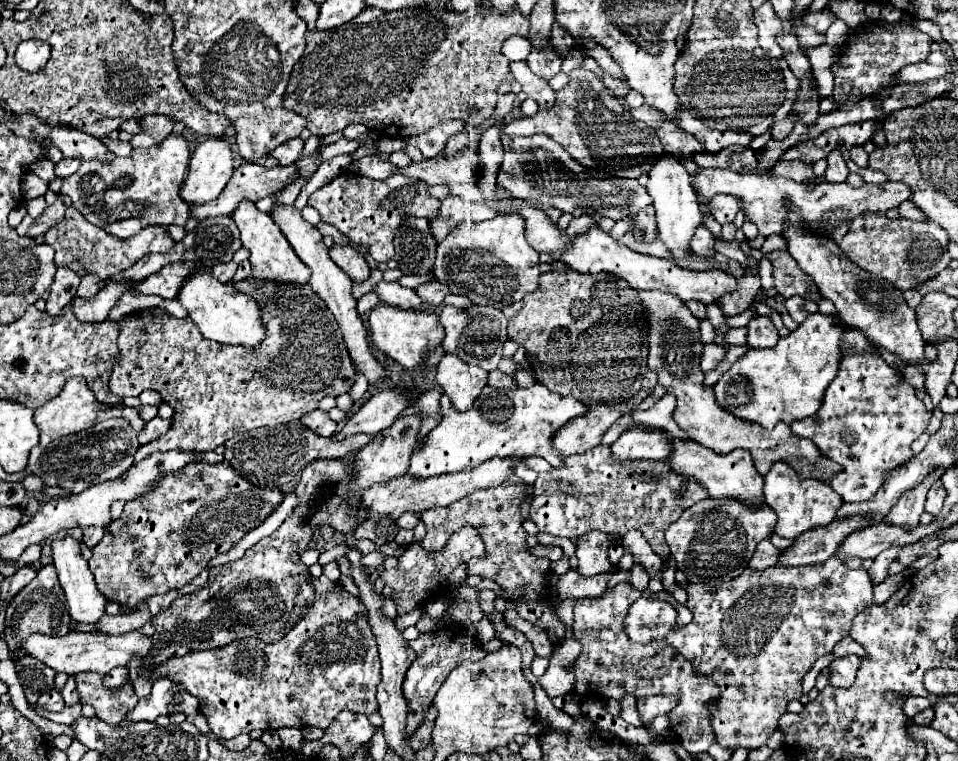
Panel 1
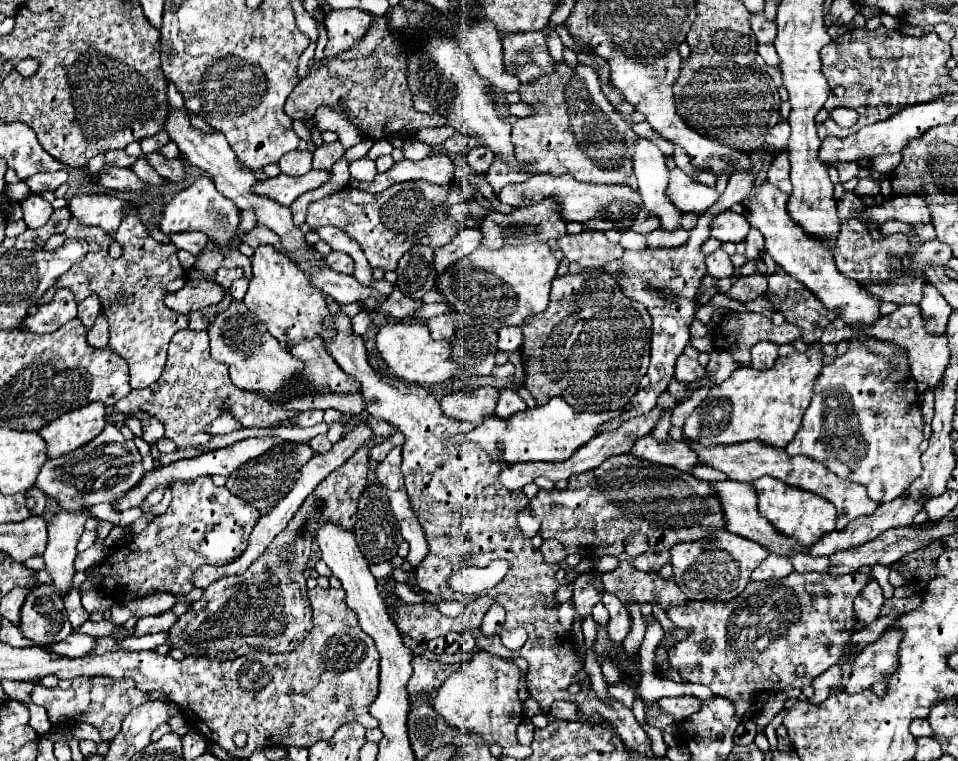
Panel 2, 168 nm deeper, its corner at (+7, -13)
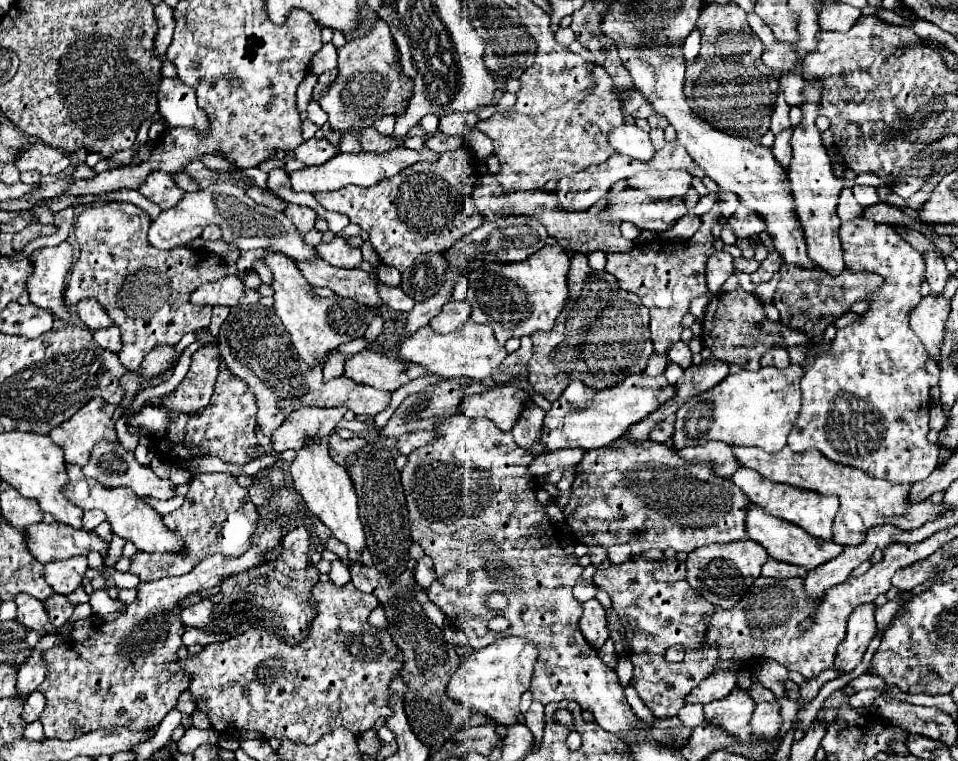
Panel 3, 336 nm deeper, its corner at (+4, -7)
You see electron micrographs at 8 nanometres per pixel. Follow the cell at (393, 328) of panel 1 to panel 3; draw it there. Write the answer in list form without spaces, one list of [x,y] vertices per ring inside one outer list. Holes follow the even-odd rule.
[[[471,319],[465,323],[465,327],[453,331],[449,335],[439,335],[429,325],[425,325],[411,335],[401,335],[395,347],[403,361],[423,365],[427,371],[431,371],[443,379],[471,377],[471,379],[479,381],[479,379],[491,377],[493,369],[507,357],[505,347],[497,345],[491,327],[479,325]]]

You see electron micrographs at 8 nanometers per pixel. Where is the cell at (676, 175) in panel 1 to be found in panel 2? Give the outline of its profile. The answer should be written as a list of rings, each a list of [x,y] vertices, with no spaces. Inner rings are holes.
[[[640,137],[632,151],[632,167],[638,179],[638,193],[644,205],[652,211],[666,231],[676,231],[680,227],[680,211],[672,207],[666,187],[668,187],[668,167],[664,163],[662,151],[650,141]]]

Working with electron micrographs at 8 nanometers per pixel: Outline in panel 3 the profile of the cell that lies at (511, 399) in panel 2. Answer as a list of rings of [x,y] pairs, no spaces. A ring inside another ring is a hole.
[[[527,401],[527,409],[523,409],[523,417],[519,417],[515,427],[511,429],[513,439],[523,449],[531,451],[533,455],[543,453],[543,449],[537,443],[539,435],[541,435],[541,427],[543,427],[543,417],[545,417],[545,411],[541,407],[537,407],[533,401]]]

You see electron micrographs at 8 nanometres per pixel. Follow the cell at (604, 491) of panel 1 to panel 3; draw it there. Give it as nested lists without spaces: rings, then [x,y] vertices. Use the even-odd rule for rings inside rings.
[[[615,441],[615,447],[591,449],[575,467],[575,481],[571,485],[571,495],[563,507],[567,527],[577,543],[587,547],[609,549],[615,543],[627,543],[629,533],[643,531],[651,547],[665,551],[673,547],[677,553],[693,551],[711,543],[729,543],[747,539],[745,533],[745,509],[747,497],[729,479],[717,477],[707,463],[683,461],[665,443],[647,441]]]

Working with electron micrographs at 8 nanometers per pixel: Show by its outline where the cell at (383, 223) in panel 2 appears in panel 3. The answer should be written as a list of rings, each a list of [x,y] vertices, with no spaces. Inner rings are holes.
[[[459,147],[457,151],[441,153],[437,163],[415,163],[397,173],[395,177],[379,181],[373,187],[347,185],[337,191],[315,193],[315,199],[319,201],[321,207],[329,211],[345,213],[351,219],[351,223],[359,225],[363,231],[369,233],[369,243],[373,245],[375,253],[381,257],[385,265],[393,265],[399,271],[405,271],[419,253],[441,253],[471,231],[471,225],[465,225],[463,219],[469,215],[477,215],[477,207],[469,201],[469,193],[473,191],[475,183],[477,171],[473,157],[465,147]]]

